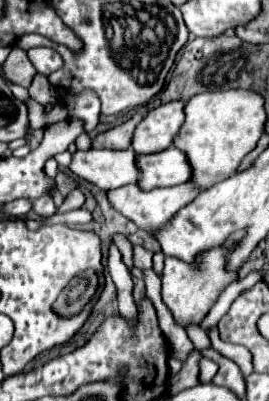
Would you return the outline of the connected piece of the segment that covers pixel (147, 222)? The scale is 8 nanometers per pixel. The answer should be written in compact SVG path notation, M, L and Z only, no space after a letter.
M185 182L173 188L155 188L155 190L141 190L137 184L127 184L115 190L109 190L109 202L113 204L115 210L119 210L123 216L127 216L131 222L135 222L141 230L145 230L147 234L155 234L157 230L161 230L161 226L165 226L177 212L179 208L183 208L185 204L189 204L191 200L197 198L197 194L201 192L201 188L197 188L197 184L193 182Z

